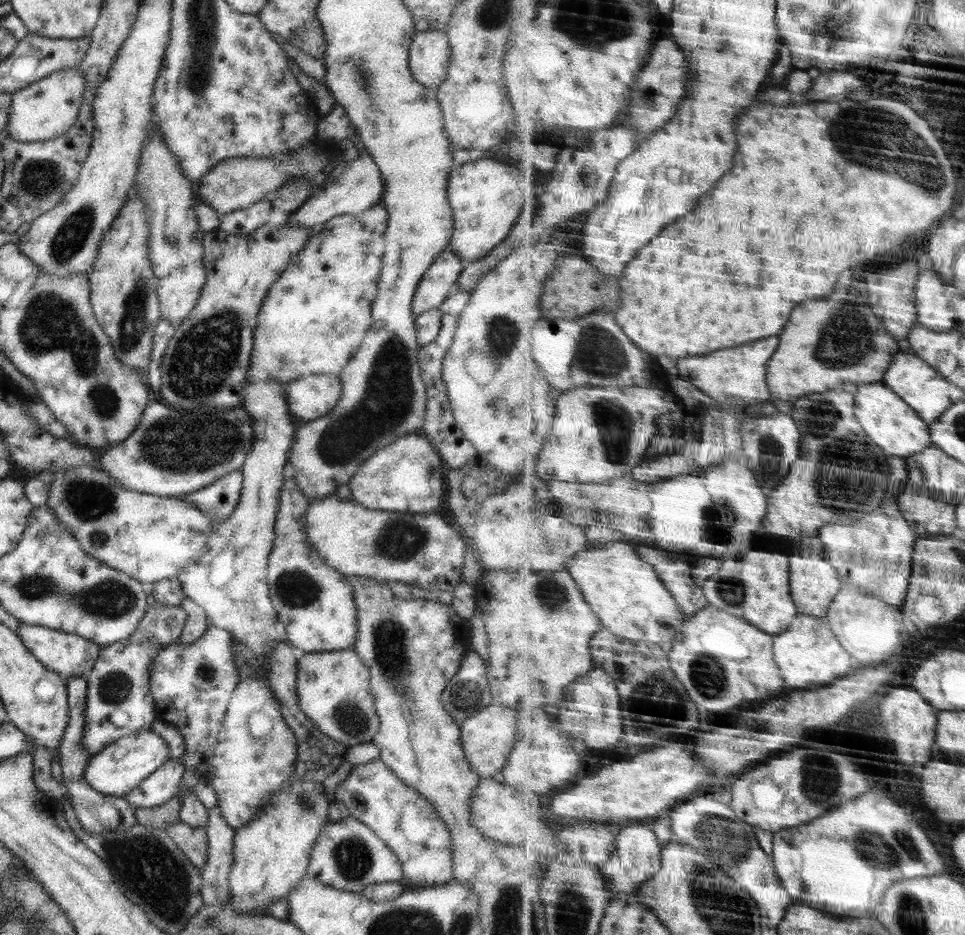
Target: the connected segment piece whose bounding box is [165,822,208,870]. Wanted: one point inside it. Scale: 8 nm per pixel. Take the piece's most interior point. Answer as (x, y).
(192, 841)

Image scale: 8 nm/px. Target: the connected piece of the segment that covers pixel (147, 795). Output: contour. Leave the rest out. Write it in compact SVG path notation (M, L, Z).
M168 758L166 765L145 778L124 798L129 802L129 805L133 806L134 810L160 806L170 798L173 799L182 789L184 772L182 764Z

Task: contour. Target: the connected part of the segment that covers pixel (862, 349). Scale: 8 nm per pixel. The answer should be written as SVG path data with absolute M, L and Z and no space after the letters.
M840 282L832 298L804 302L804 306L792 314L788 334L784 332L780 336L779 349L769 365L767 379L776 402L782 405L784 398L796 400L800 396L841 388L844 382L857 386L884 382L902 348L899 339L875 313L868 294L860 295L860 289Z

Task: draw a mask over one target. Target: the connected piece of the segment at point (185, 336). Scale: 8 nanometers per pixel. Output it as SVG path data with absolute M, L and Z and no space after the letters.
M272 208L268 222L250 234L227 234L219 228L212 230L210 233L203 233L203 263L206 271L206 284L204 284L204 288L200 293L200 298L196 301L192 312L188 313L188 316L177 326L174 336L172 336L166 350L164 351L162 362L160 362L161 383L159 391L160 394L162 394L162 398L168 402L168 406L178 410L194 412L195 410L205 410L207 408L232 409L238 408L242 404L242 400L245 397L246 380L250 372L249 360L254 344L253 334L256 326L256 317L260 312L264 297L266 296L266 293L268 293L270 286L280 278L280 274L283 273L287 264L304 248L304 246L306 246L306 243L310 238L309 236L312 227L289 224L290 217L291 213L284 213L281 210Z

